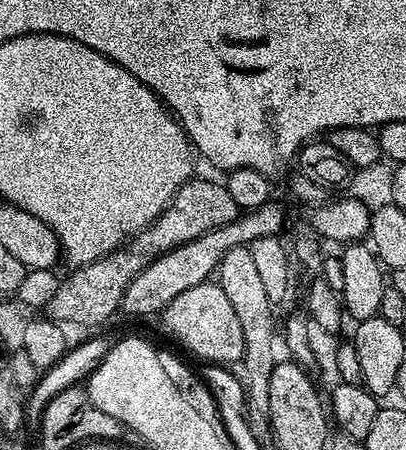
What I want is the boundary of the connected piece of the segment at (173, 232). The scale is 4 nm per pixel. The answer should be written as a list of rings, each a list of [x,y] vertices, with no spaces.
[[[192,177],[187,184],[171,198],[171,203],[147,227],[118,251],[103,259],[93,261],[84,267],[74,268],[68,279],[64,278],[57,289],[57,297],[49,301],[46,314],[60,324],[76,323],[79,327],[95,327],[103,323],[114,311],[118,312],[123,305],[125,289],[129,289],[129,281],[141,273],[141,269],[151,263],[159,255],[172,251],[183,243],[193,241],[229,221],[238,219],[241,209],[233,197],[229,197],[229,189],[222,182],[214,183],[211,179]]]

